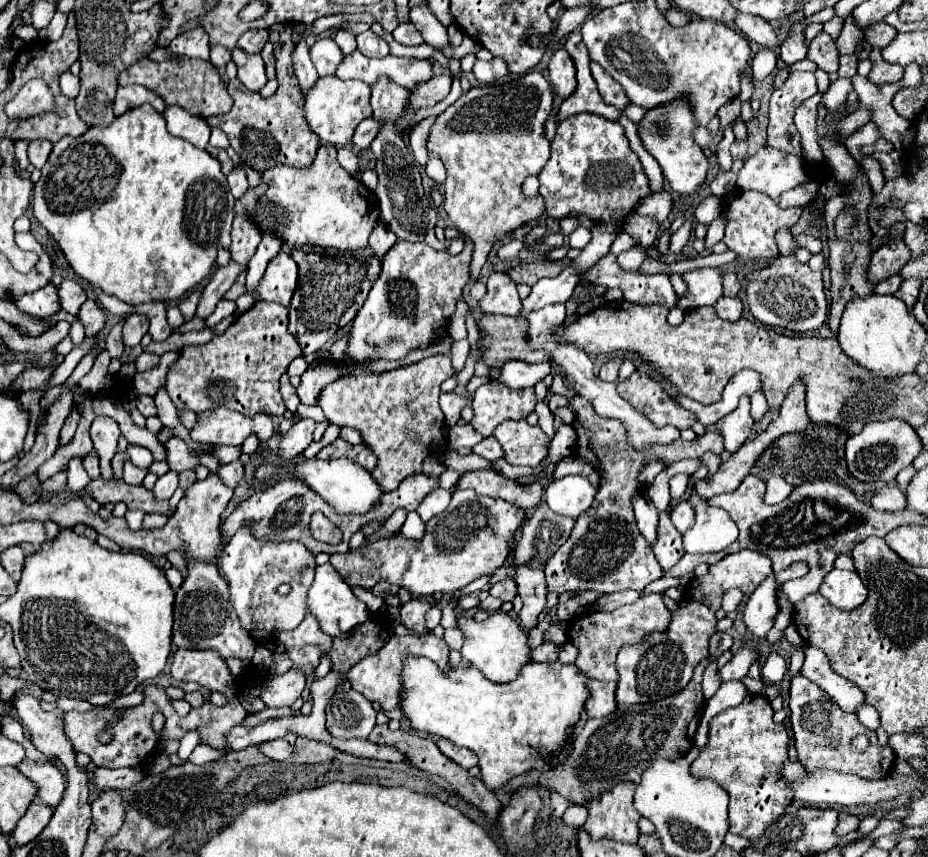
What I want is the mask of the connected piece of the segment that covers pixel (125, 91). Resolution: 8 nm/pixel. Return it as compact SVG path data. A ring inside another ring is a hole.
M141 85L119 87L117 89L113 111L119 117L121 113L125 113L129 109L135 109L135 107L141 107L143 103L151 103L157 113L163 113L165 111L165 101L157 93L153 93L153 91L149 91L149 89L141 87Z

